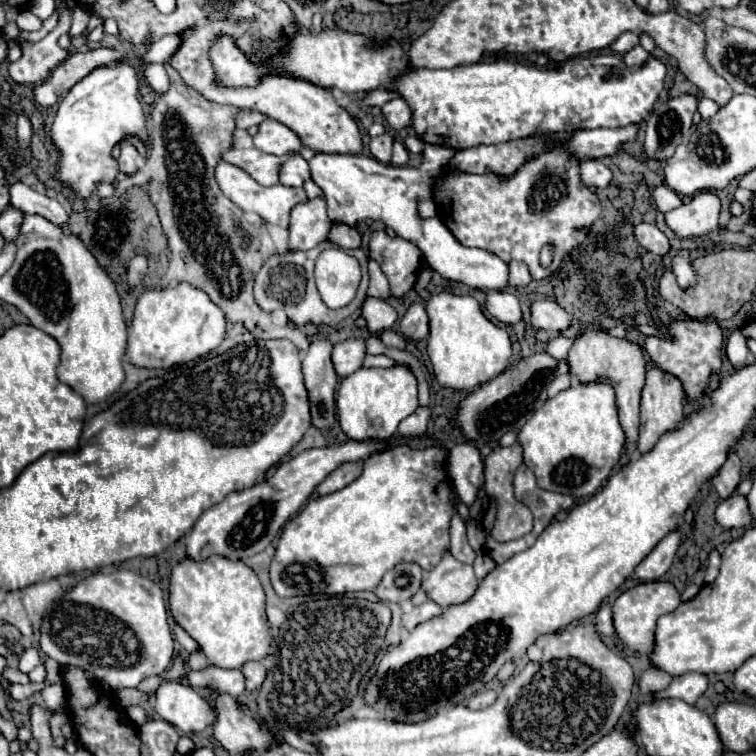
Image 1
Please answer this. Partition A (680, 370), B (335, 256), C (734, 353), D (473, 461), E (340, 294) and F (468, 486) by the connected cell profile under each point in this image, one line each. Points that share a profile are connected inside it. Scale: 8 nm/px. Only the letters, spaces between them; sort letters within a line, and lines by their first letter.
A
B E
C
D F

